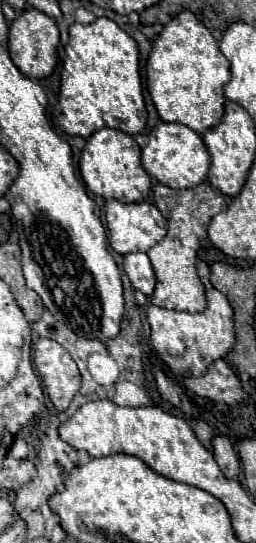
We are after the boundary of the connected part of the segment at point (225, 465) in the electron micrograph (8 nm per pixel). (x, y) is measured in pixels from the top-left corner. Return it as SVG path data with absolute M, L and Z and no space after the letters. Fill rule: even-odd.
M227 436L213 438L213 454L215 454L219 468L225 472L227 478L239 478L239 458Z

